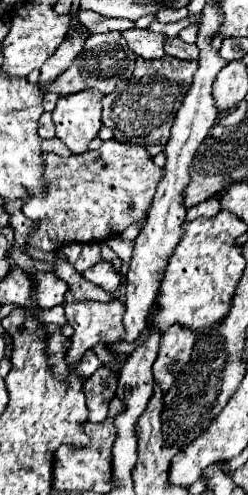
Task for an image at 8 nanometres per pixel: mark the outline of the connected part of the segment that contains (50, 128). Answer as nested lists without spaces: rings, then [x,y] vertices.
[[[45,112],[39,118],[39,136],[41,138],[55,138],[55,126],[53,126],[53,120],[51,120],[49,112]]]

